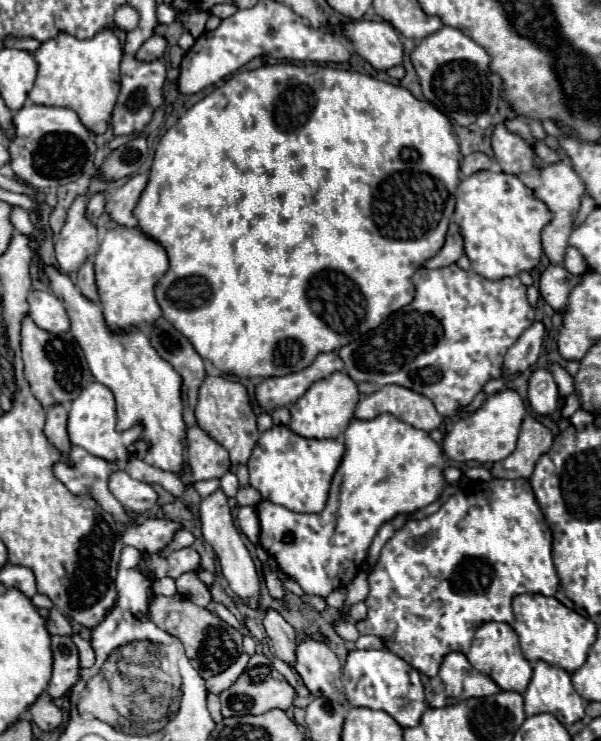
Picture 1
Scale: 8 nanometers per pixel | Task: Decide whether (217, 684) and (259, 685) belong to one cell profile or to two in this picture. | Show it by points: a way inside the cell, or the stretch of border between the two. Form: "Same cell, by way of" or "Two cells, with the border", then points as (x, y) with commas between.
Two cells, with the border (219, 696), (219, 694), (229, 689), (238, 680), (238, 677), (246, 670), (251, 657)

